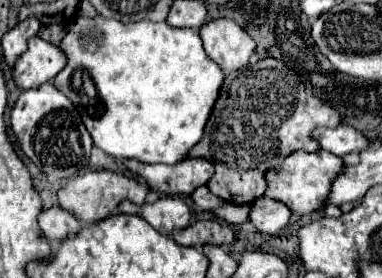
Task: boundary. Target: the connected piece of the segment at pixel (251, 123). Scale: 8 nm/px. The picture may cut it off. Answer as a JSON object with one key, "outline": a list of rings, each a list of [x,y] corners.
{"outline":[[[266,57],[266,59],[252,61],[244,69],[232,71],[224,77],[218,99],[216,99],[212,113],[208,117],[208,123],[204,127],[204,135],[188,151],[188,157],[214,157],[216,173],[206,187],[224,201],[238,199],[238,201],[228,201],[228,203],[246,205],[264,195],[266,169],[272,169],[274,165],[278,165],[278,161],[282,161],[282,157],[288,157],[296,149],[316,151],[318,143],[314,143],[314,139],[310,137],[310,131],[314,127],[334,127],[334,125],[340,125],[340,115],[332,107],[328,107],[320,99],[316,99],[314,95],[306,93],[304,83],[300,81],[300,77],[294,71],[290,71],[280,61]]]}

